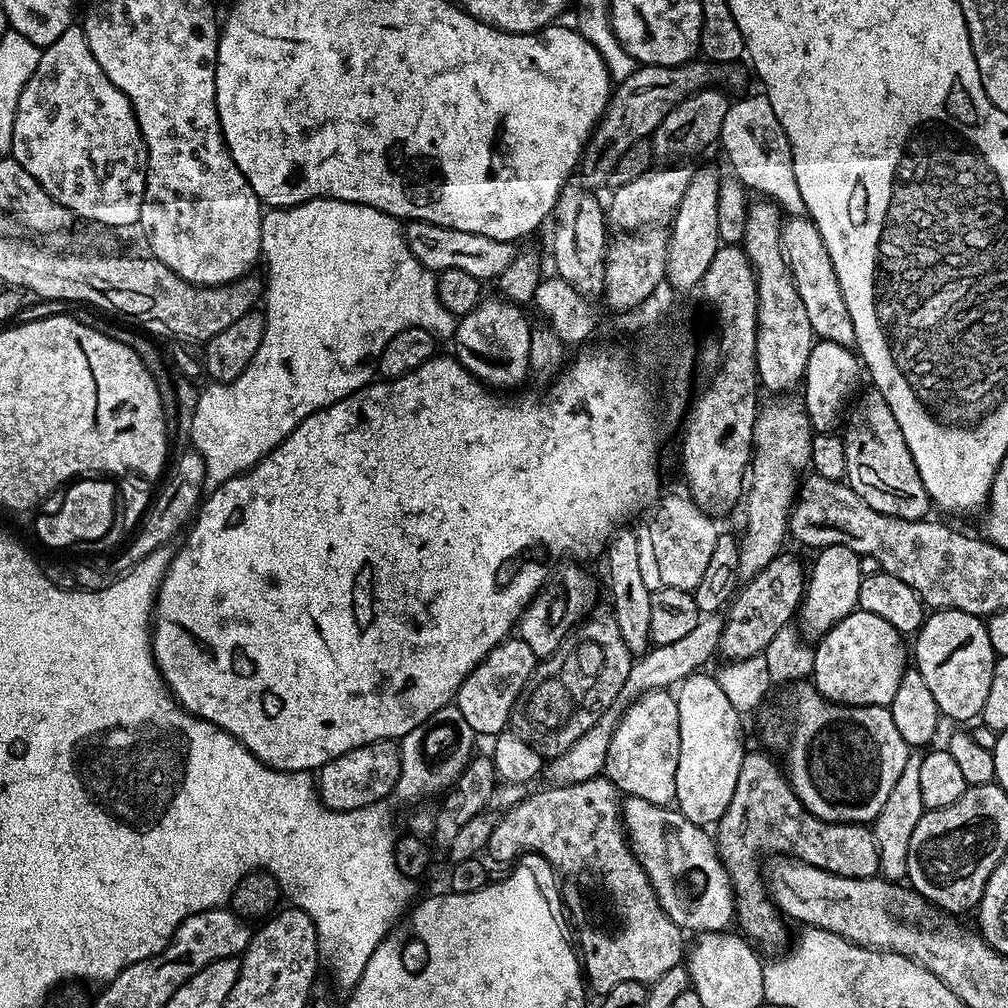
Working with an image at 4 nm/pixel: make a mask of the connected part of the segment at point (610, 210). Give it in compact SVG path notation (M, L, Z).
M672 162L667 166L652 166L632 182L626 182L615 189L611 193L612 201L607 201L606 204L608 228L620 234L635 234L641 229L660 226L671 221L678 202L682 202L682 194L686 194L686 186L690 186L693 169L687 168L686 165L684 162Z

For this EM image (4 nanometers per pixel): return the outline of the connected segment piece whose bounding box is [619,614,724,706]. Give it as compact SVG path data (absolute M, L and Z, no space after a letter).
M704 614L701 615L698 626L694 626L694 630L690 630L690 634L686 634L686 638L682 638L678 642L649 647L644 655L633 659L630 674L620 691L619 703L627 706L647 692L671 689L693 672L701 671L705 667L703 664L711 658L712 654L714 656L717 653L723 629L723 615Z

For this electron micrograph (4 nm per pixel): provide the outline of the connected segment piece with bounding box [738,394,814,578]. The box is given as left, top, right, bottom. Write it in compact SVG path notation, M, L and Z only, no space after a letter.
M784 394L779 398L772 398L756 414L750 483L746 488L746 503L743 505L744 537L741 535L738 540L740 576L744 578L757 576L781 551L780 543L784 536L786 540L789 535L786 514L791 513L798 495L798 477L810 464L810 446L814 435L812 424L808 420L808 413L804 411L803 403L799 399L791 400L790 397L791 395Z

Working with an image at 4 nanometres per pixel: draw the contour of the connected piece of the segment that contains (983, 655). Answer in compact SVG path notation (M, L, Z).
M942 608L932 610L925 615L924 624L915 633L914 667L922 674L934 702L938 702L941 717L952 720L972 720L979 717L982 706L986 706L986 693L990 691L990 678L994 678L994 666L998 659L994 646L990 642L988 625L981 617L966 614L962 610Z

